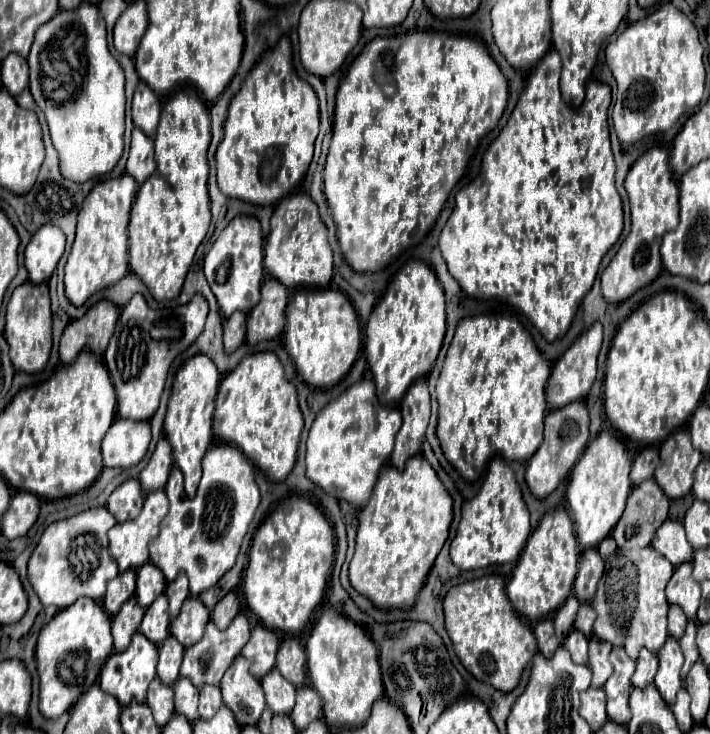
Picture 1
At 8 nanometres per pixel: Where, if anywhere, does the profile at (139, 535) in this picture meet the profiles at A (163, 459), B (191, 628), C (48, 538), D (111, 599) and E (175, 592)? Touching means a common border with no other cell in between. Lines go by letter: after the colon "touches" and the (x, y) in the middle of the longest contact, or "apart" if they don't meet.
A: touches (154, 489)
B: apart
C: touches (108, 548)
D: touches (127, 569)
E: apart

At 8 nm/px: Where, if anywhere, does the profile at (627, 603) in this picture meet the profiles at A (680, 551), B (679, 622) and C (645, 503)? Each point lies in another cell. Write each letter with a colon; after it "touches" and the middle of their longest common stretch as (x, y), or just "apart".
A: touches (665, 557)
B: touches (667, 620)
C: touches (627, 549)

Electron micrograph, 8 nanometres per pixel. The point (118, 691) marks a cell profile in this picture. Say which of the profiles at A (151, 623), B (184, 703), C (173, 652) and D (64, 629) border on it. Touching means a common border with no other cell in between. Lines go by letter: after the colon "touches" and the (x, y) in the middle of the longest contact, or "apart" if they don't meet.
A: touches (148, 638)
B: apart
C: touches (157, 660)
D: touches (103, 665)

